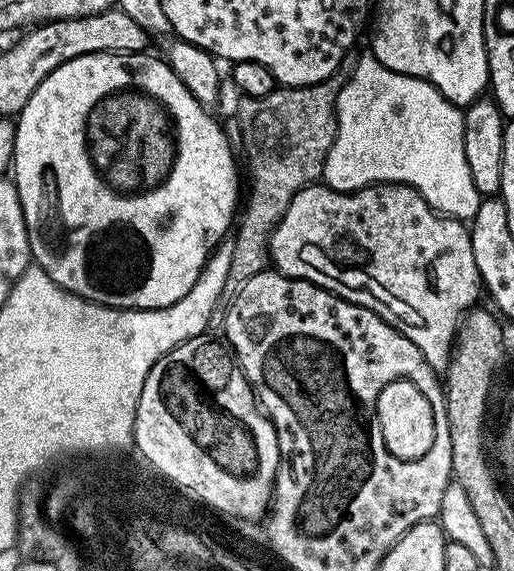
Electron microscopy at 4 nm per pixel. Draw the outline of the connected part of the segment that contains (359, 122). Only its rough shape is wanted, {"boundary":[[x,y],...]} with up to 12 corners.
{"boundary":[[360,52],[322,180],[469,223],[464,110]]}

